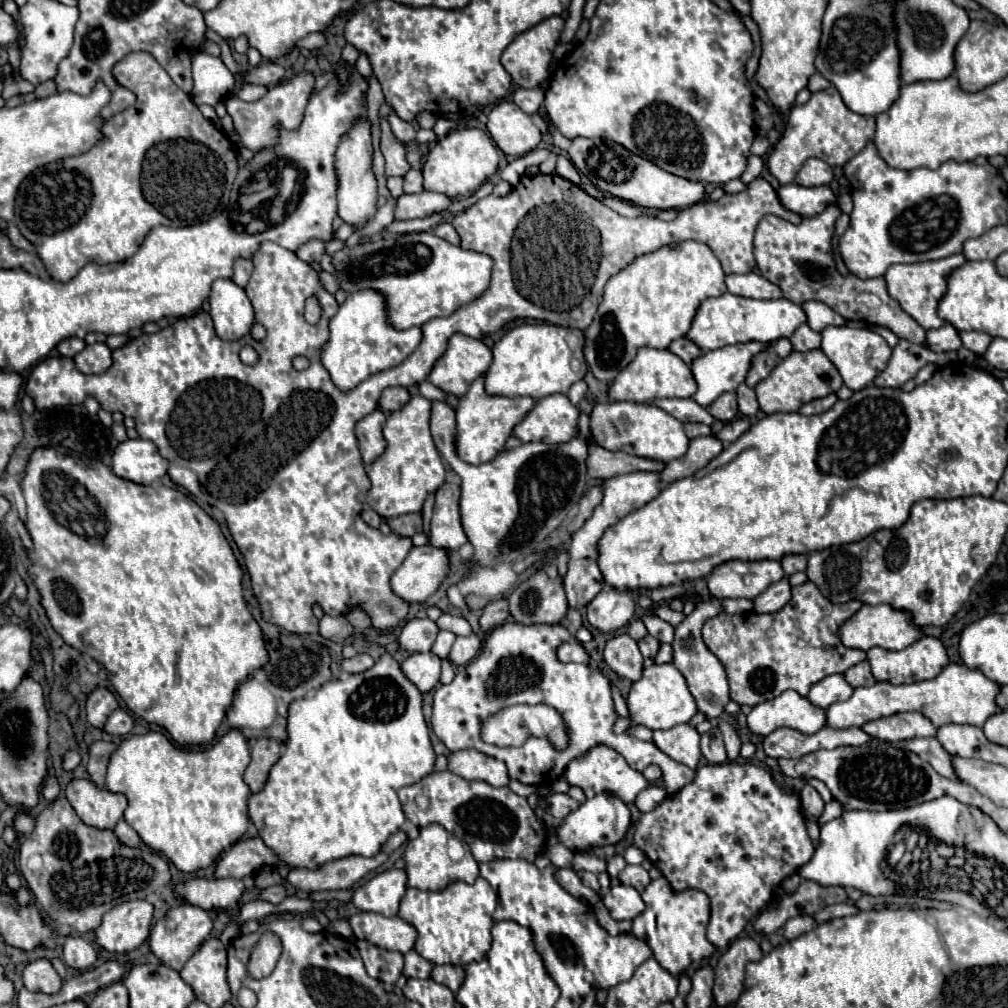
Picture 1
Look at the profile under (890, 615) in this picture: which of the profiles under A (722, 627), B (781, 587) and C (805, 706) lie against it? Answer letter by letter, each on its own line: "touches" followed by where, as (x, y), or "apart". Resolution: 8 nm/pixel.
A: touches (841, 638)
B: apart
C: apart

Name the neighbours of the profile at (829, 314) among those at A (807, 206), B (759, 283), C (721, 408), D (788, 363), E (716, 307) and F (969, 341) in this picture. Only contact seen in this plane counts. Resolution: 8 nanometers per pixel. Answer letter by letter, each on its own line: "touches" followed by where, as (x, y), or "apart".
A: apart
B: apart
C: apart
D: apart
E: touches (804, 313)
F: apart

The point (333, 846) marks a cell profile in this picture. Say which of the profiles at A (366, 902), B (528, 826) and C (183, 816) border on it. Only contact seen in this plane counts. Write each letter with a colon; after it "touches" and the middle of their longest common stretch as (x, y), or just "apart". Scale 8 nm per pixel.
A: apart
B: touches (403, 787)
C: touches (247, 809)

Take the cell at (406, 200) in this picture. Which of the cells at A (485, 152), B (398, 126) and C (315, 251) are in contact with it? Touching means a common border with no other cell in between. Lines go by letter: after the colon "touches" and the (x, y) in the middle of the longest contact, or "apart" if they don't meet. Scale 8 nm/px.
A: touches (440, 193)
B: apart
C: apart

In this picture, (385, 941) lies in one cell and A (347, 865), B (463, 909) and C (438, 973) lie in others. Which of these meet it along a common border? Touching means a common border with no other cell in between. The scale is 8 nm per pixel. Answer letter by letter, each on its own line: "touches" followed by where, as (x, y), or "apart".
A: apart
B: touches (412, 925)
C: apart

